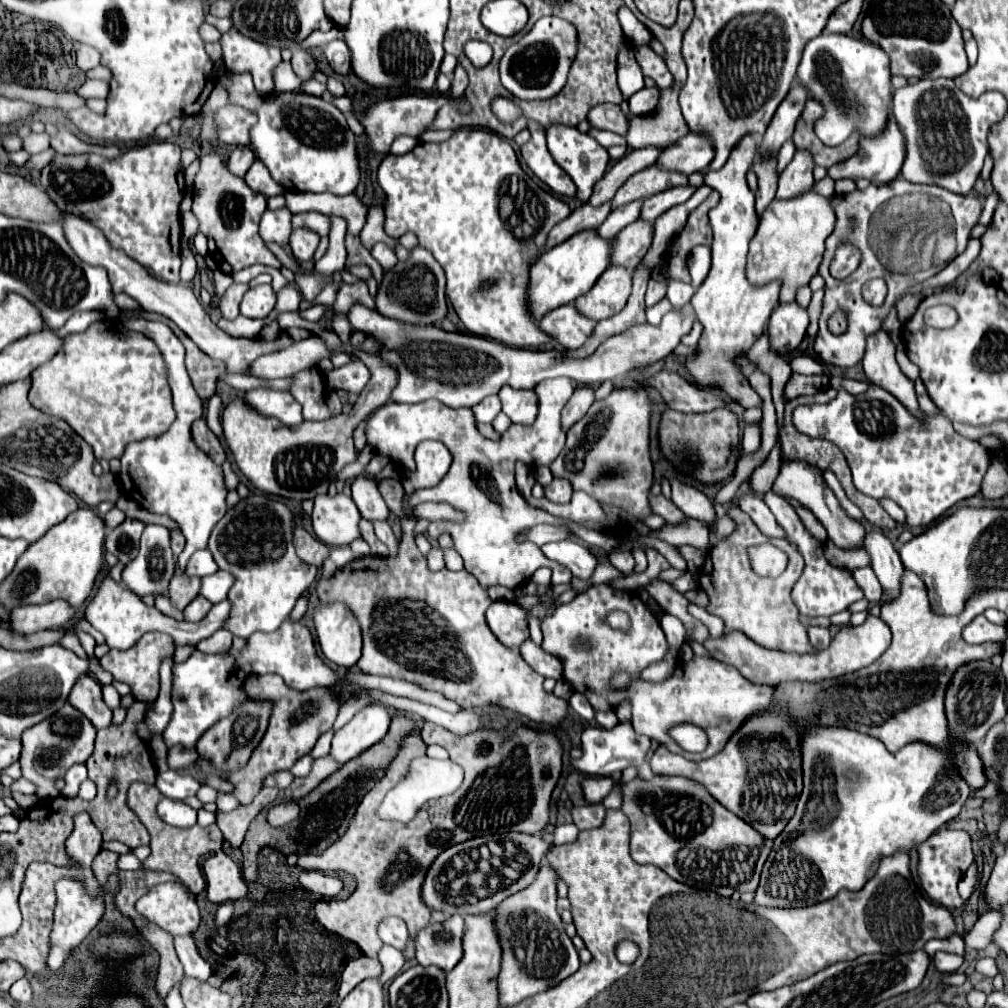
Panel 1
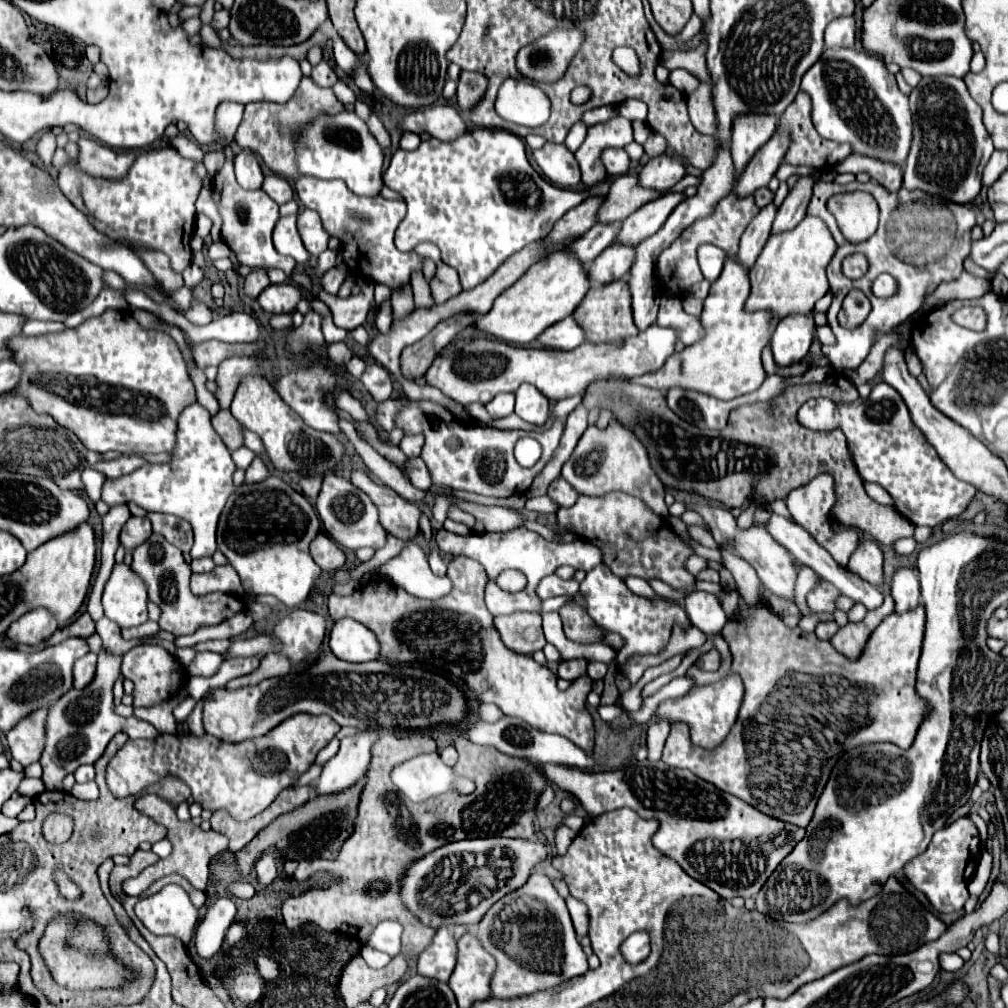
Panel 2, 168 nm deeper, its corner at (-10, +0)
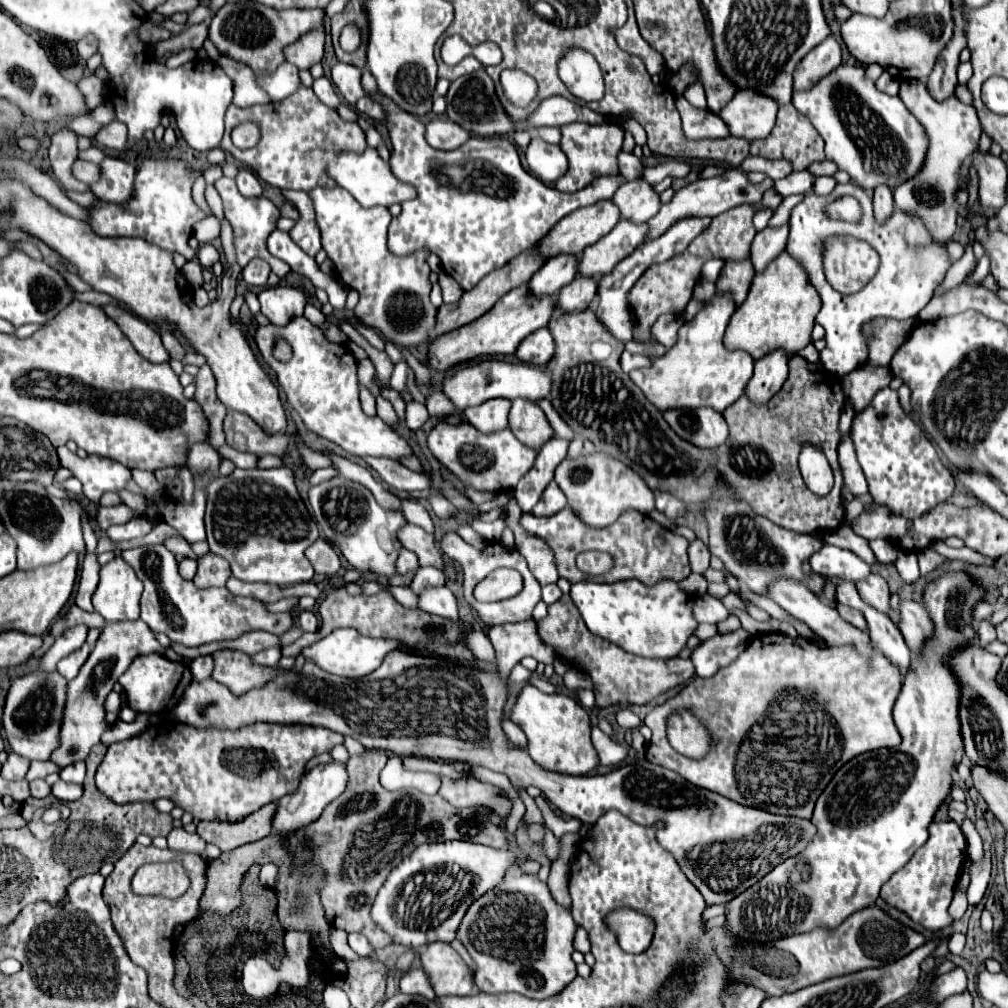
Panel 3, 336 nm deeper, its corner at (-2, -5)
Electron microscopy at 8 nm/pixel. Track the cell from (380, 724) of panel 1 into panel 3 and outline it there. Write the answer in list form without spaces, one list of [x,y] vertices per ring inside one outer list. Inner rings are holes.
[[[331,762],[331,764],[319,764],[319,766],[311,768],[309,772],[303,774],[301,784],[299,784],[299,788],[293,794],[287,794],[287,796],[279,798],[277,810],[275,810],[273,820],[271,820],[273,834],[277,834],[277,836],[289,836],[297,828],[311,824],[315,818],[321,816],[323,808],[329,802],[333,802],[345,790],[345,786],[347,786],[347,770],[345,770],[345,764]]]

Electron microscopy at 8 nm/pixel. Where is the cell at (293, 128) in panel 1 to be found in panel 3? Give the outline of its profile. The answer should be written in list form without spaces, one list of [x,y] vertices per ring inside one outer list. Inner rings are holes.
[[[367,148],[363,154],[341,154],[337,158],[337,162],[331,164],[329,174],[335,178],[335,182],[341,188],[349,190],[355,196],[355,200],[361,206],[365,206],[365,208],[371,208],[371,206],[385,206],[385,208],[389,208],[391,204],[403,204],[405,200],[417,198],[415,186],[395,178],[395,174],[391,172],[389,164],[373,148]]]

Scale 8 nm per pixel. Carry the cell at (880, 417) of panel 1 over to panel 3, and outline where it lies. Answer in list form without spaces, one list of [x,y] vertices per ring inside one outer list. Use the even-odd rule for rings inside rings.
[[[879,390],[871,404],[855,416],[853,440],[871,496],[891,512],[917,518],[953,494],[955,482],[949,468],[943,466],[923,430],[903,412],[895,390]]]

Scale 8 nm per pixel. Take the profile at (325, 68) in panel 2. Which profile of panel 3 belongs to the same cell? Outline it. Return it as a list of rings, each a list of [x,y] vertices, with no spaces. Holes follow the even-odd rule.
[[[323,76],[323,78],[317,78],[315,84],[313,84],[313,92],[317,94],[317,98],[321,102],[325,102],[329,108],[337,108],[341,104],[341,98],[337,94],[337,90],[333,88],[333,84]]]

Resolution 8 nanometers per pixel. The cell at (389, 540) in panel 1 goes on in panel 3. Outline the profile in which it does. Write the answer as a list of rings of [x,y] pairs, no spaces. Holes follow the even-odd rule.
[[[441,586],[439,590],[427,590],[419,596],[419,606],[429,612],[429,614],[437,614],[441,618],[459,620],[459,610],[457,610],[457,600],[453,596],[453,592],[447,586]]]

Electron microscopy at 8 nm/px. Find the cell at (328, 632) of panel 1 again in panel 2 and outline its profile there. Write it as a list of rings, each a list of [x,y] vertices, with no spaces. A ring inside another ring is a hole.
[[[341,619],[329,633],[329,647],[335,657],[351,663],[379,659],[379,643],[375,633],[355,619]]]

